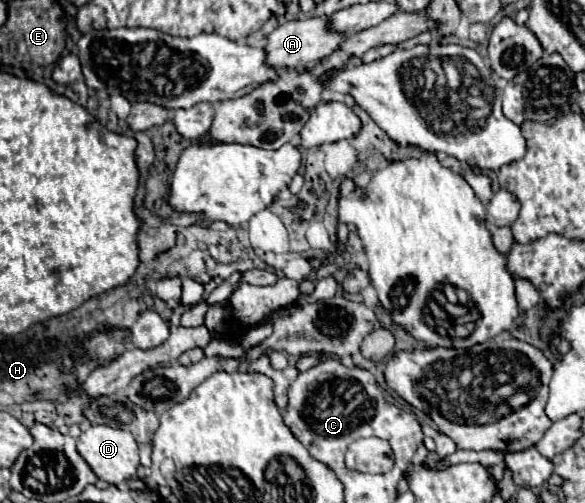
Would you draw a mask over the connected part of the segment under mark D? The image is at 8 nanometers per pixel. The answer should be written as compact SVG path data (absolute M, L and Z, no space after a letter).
M90 426L78 438L78 452L94 470L94 474L108 484L120 484L124 480L136 478L136 468L140 466L138 442L126 430L110 426Z

